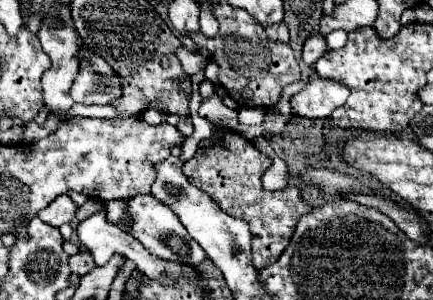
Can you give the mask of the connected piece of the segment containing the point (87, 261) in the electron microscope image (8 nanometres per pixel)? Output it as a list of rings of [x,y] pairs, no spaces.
[[[88,250],[78,251],[76,255],[72,255],[70,261],[68,261],[68,265],[70,265],[70,271],[72,271],[72,273],[78,273],[78,275],[90,273],[90,271],[96,267],[94,257],[90,255]]]

